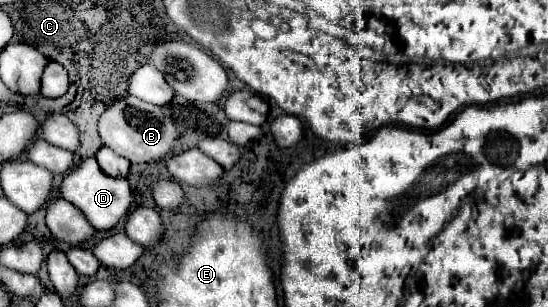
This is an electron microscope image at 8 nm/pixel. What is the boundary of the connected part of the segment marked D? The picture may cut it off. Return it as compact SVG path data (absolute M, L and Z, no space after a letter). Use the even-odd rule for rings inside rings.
M87 158L81 166L77 166L71 174L65 176L63 186L61 186L61 196L67 202L75 204L97 230L115 228L119 224L119 220L129 214L129 208L131 208L129 182L125 178L105 176L105 172L99 168L95 158Z

